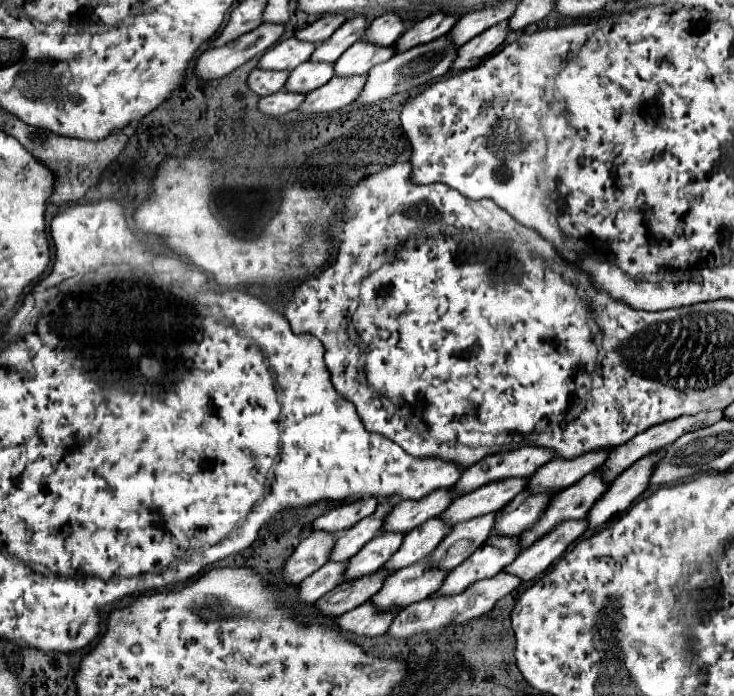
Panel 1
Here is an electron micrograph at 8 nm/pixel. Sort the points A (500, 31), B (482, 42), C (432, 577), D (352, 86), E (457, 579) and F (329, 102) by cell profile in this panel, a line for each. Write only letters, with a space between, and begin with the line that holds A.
A B
C
D F
E

